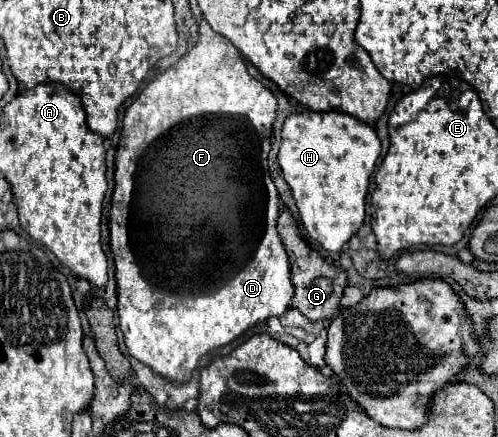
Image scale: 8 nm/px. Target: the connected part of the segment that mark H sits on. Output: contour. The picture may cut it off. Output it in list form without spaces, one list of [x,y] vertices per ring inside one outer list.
[[[304,110],[284,120],[278,164],[296,200],[302,224],[324,250],[340,252],[360,230],[366,216],[368,180],[380,156],[374,128],[350,114]]]

